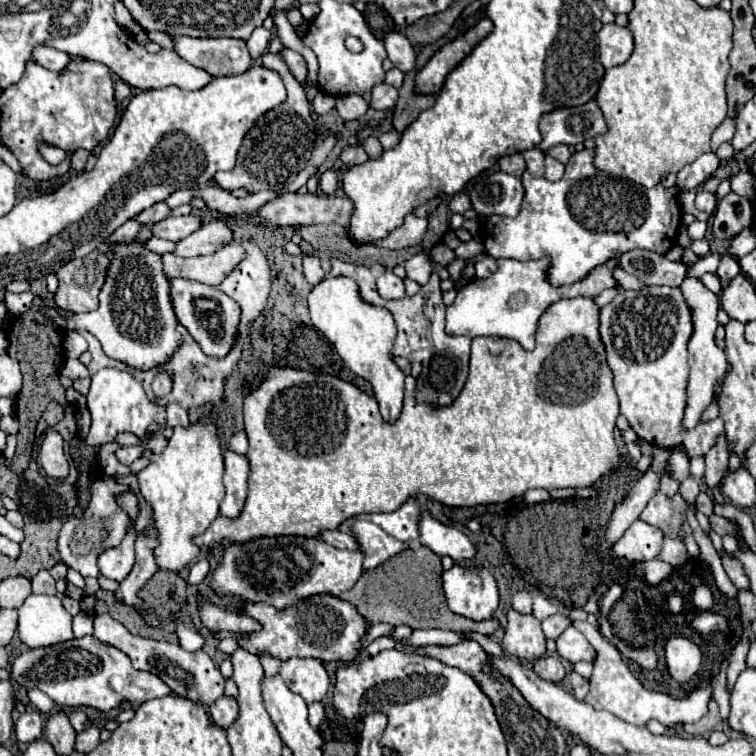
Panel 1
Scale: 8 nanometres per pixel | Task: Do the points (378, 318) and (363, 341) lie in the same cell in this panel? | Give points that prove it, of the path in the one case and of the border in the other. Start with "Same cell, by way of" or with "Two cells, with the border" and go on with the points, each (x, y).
Same cell, by way of (367, 330)

